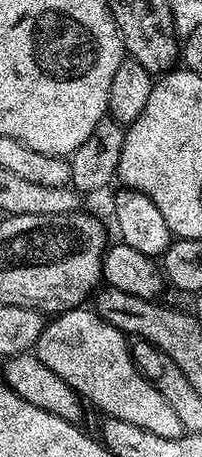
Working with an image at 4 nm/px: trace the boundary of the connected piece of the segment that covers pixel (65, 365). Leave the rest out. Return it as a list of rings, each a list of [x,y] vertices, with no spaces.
[[[89,308],[68,309],[57,314],[40,335],[36,352],[44,367],[56,371],[64,383],[78,392],[79,398],[86,400],[87,397],[102,415],[152,431],[152,435],[157,437],[183,436],[184,430],[180,419],[176,419],[176,411],[168,407],[164,395],[144,380],[135,367],[127,334],[112,327]]]

